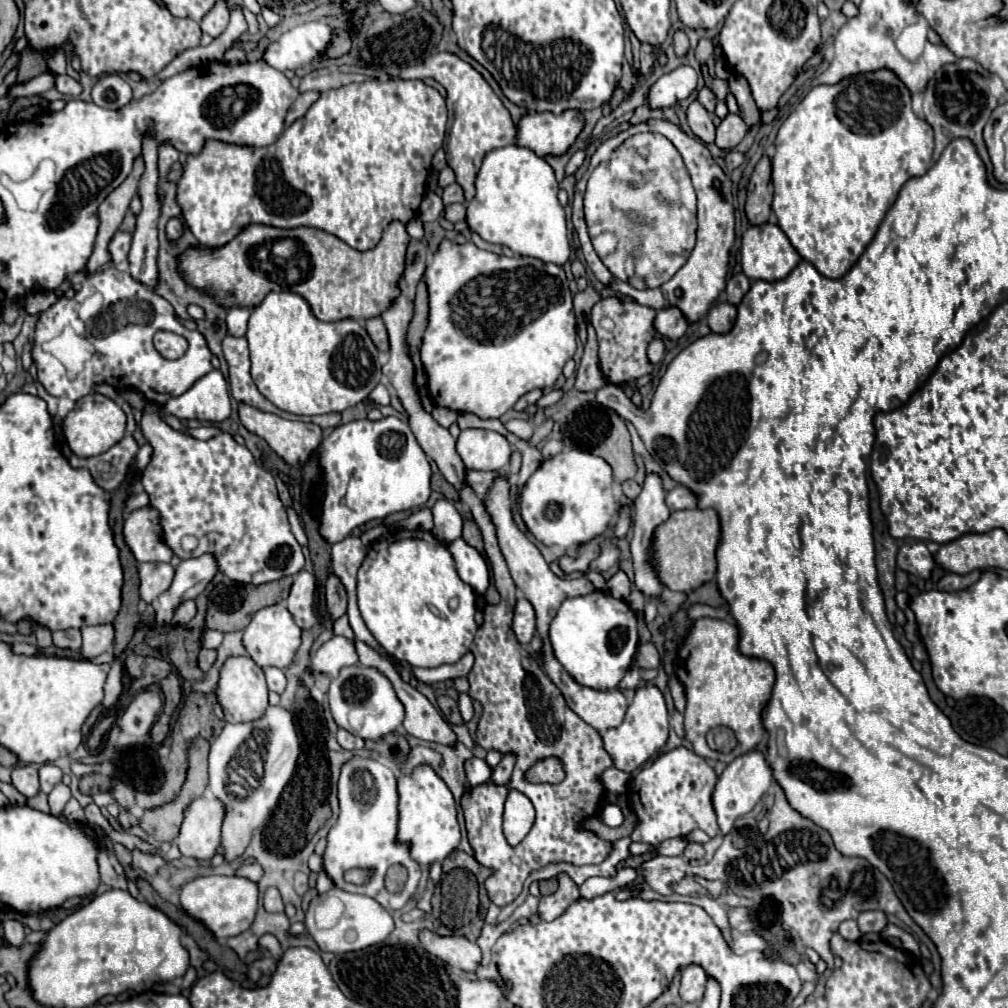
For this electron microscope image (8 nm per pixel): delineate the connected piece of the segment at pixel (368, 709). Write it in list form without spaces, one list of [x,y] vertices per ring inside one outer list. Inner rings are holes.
[[[345,667],[329,687],[329,707],[335,723],[363,739],[379,739],[395,731],[403,721],[403,705],[399,703],[387,677],[367,667]]]

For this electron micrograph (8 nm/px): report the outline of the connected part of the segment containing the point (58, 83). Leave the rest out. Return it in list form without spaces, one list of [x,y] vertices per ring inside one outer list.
[[[55,75],[55,89],[59,93],[73,95],[73,97],[77,97],[81,93],[81,85],[73,77],[67,77],[67,75]]]

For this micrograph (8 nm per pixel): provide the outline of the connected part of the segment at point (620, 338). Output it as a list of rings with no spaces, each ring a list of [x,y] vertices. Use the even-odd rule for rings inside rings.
[[[607,297],[593,307],[591,323],[597,331],[597,341],[599,341],[599,367],[607,383],[625,385],[653,371],[653,365],[647,359],[647,345],[657,335],[653,321],[655,321],[655,311],[635,301],[621,301],[617,297]],[[603,317],[609,317],[613,321],[611,331],[601,327]]]

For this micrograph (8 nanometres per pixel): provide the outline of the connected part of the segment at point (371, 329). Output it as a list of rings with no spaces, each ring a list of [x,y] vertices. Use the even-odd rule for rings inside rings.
[[[373,317],[373,319],[367,319],[363,323],[367,335],[373,339],[375,347],[379,351],[389,351],[389,341],[387,341],[387,329],[383,325],[383,319],[381,317]]]

